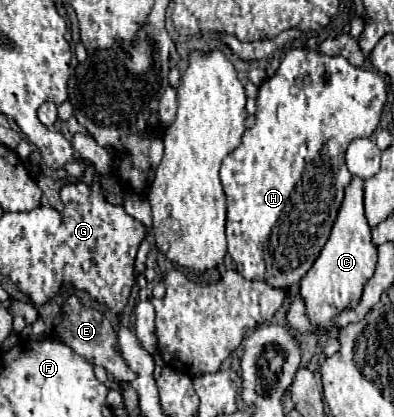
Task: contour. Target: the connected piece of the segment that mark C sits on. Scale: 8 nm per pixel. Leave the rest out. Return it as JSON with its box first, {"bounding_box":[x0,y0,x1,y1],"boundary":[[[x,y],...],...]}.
{"bounding_box":[299,176,377,332],"boundary":[[[353,176],[349,186],[345,188],[345,198],[341,202],[337,220],[331,228],[331,236],[323,246],[319,258],[315,260],[311,270],[301,278],[299,284],[311,324],[327,332],[331,328],[333,318],[339,312],[355,308],[367,280],[375,272],[375,266],[377,266],[377,246],[371,242],[371,228],[367,224],[363,210],[363,180]]]}

